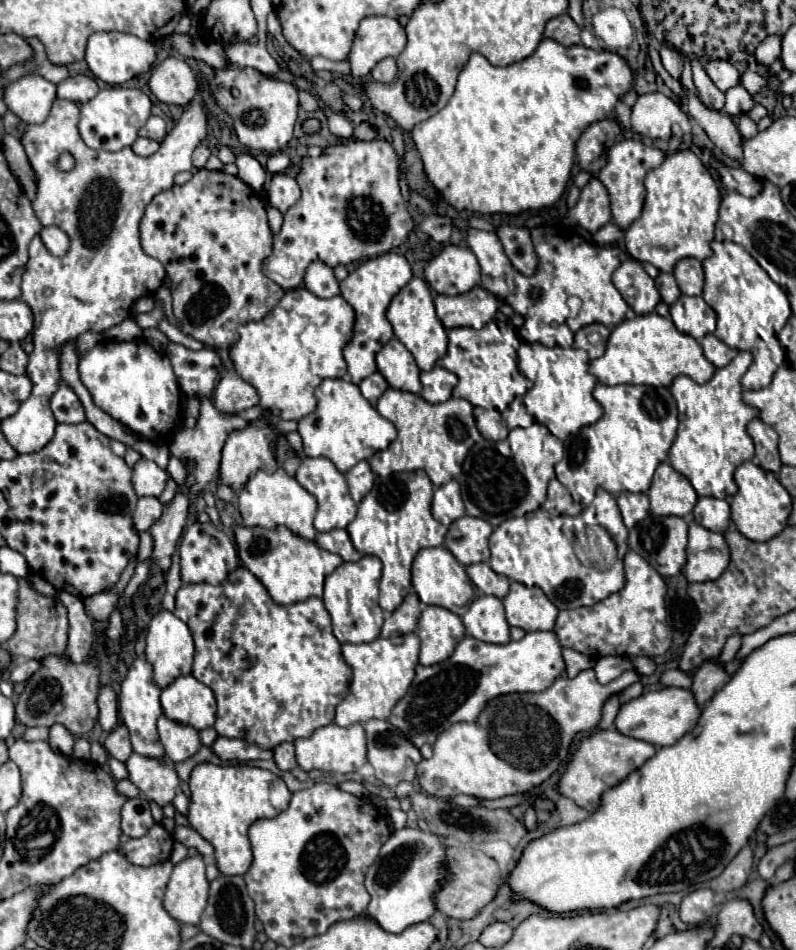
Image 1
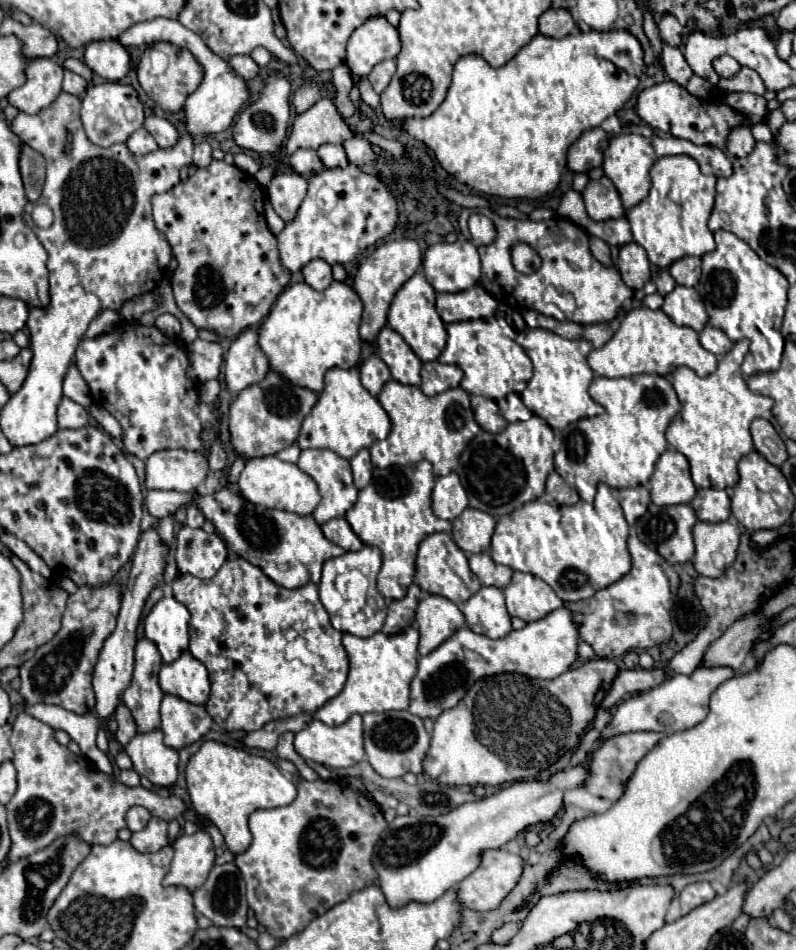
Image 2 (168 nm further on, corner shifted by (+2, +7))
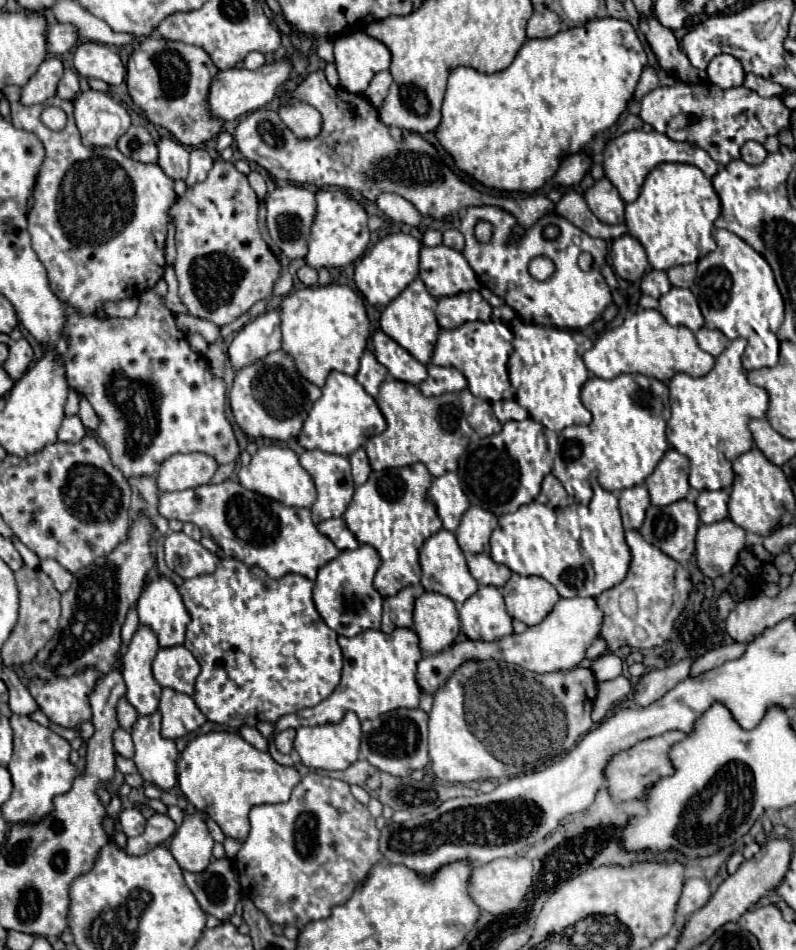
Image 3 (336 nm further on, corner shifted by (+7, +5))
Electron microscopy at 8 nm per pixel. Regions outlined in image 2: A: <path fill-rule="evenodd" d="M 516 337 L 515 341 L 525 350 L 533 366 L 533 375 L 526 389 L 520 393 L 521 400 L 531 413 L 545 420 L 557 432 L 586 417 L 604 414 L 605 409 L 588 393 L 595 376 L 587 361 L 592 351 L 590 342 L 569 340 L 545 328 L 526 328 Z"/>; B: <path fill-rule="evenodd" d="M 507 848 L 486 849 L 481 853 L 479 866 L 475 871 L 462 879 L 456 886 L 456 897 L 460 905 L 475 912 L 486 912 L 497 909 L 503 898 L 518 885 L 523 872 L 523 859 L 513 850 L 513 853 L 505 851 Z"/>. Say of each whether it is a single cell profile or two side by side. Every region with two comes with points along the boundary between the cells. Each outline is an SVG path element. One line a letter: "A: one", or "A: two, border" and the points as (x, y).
A: one
B: one

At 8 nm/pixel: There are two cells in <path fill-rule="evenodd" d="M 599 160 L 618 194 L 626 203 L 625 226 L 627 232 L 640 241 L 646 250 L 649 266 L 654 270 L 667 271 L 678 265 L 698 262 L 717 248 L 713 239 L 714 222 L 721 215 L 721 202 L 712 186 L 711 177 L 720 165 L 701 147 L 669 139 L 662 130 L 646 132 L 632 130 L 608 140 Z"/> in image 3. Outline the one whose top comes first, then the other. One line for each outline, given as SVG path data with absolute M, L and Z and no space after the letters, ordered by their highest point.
M632 130L612 138L608 140L599 160L606 178L610 179L614 187L618 189L618 194L626 204L636 201L647 175L654 167L662 163L694 165L708 178L714 177L720 168L720 165L701 147L669 139L662 130L653 130L648 133L643 130Z
M662 163L647 175L636 201L625 206L625 226L644 246L650 268L667 271L678 265L697 264L717 248L713 230L719 215L721 202L711 178L694 165Z

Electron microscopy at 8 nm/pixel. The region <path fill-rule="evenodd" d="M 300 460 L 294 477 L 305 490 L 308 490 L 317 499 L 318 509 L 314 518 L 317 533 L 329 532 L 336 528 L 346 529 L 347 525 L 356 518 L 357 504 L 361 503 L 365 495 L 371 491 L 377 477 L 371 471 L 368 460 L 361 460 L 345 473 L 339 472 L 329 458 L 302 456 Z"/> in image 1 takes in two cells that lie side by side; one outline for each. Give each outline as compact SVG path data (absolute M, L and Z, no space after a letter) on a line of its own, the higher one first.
M302 456L300 460L294 477L305 490L308 490L317 499L318 509L314 518L317 533L329 532L336 528L346 529L347 525L356 518L358 505L350 496L344 473L339 472L329 458Z
M368 460L353 465L348 472L344 473L348 484L349 493L355 503L361 503L367 493L371 491L376 475L371 471Z

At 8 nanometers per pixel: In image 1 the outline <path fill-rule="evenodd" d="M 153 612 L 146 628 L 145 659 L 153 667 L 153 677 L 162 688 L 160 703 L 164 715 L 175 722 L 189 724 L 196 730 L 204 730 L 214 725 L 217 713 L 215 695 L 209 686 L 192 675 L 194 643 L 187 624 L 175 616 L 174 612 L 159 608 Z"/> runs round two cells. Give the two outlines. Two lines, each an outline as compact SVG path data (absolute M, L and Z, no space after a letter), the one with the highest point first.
M159 608L159 612L153 612L151 620L146 628L145 659L153 667L153 677L158 686L165 688L175 678L192 674L194 662L194 643L191 631L187 624L175 616L174 612Z
M187 674L162 688L160 703L164 715L175 722L189 724L196 730L214 725L217 713L215 695L209 686Z

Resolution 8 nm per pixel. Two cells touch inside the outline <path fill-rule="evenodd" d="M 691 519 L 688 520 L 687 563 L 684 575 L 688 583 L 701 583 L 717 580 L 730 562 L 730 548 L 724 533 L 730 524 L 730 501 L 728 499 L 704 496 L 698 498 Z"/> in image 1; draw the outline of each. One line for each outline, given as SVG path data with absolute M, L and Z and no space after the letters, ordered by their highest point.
M713 496L700 497L690 518L710 532L726 533L730 524L730 501Z
M691 519L686 553L683 573L688 583L717 580L730 562L730 548L724 533L710 532Z

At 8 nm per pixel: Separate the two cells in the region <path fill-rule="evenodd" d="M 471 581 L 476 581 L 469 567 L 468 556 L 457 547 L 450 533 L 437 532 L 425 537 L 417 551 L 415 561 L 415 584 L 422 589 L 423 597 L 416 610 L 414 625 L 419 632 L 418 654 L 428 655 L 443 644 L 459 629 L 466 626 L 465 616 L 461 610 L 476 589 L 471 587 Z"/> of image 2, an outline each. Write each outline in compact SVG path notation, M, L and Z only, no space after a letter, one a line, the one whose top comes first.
M431 533L421 541L415 561L414 582L422 589L423 595L440 595L461 607L476 593L475 588L469 591L471 581L475 583L476 579L469 567L468 556L457 547L450 533Z
M423 595L414 621L419 632L418 654L428 655L459 629L466 626L461 607L440 595Z

